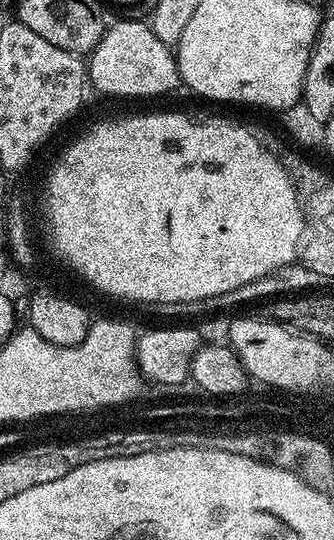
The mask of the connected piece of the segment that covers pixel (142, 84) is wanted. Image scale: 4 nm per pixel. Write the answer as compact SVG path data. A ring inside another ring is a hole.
M120 20L109 27L86 64L86 76L100 92L108 96L160 96L172 92L181 83L173 49L163 44L147 23Z

